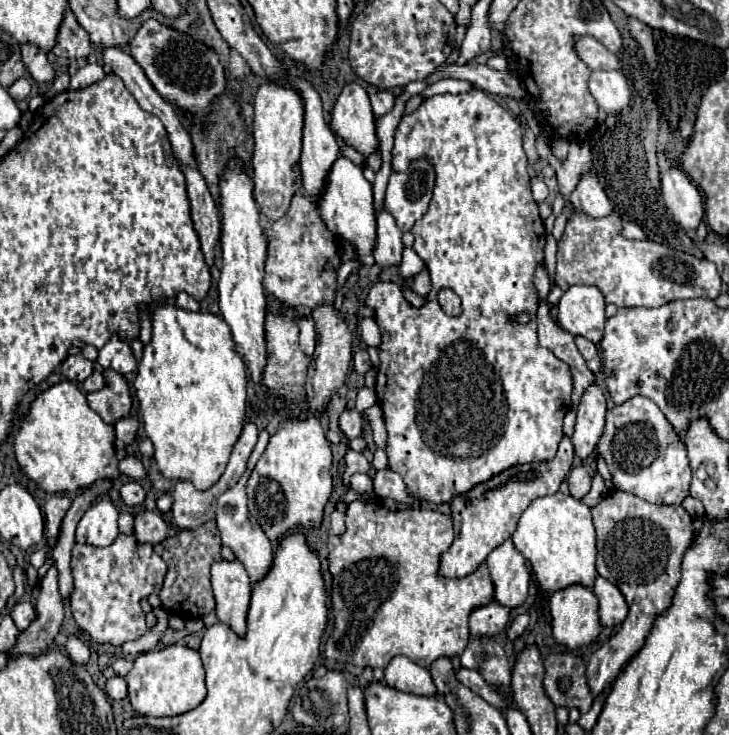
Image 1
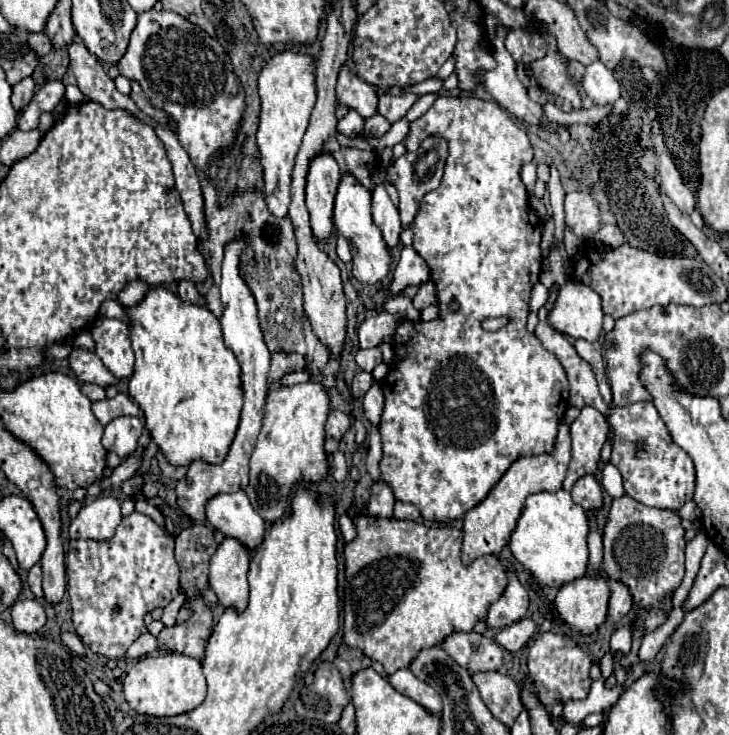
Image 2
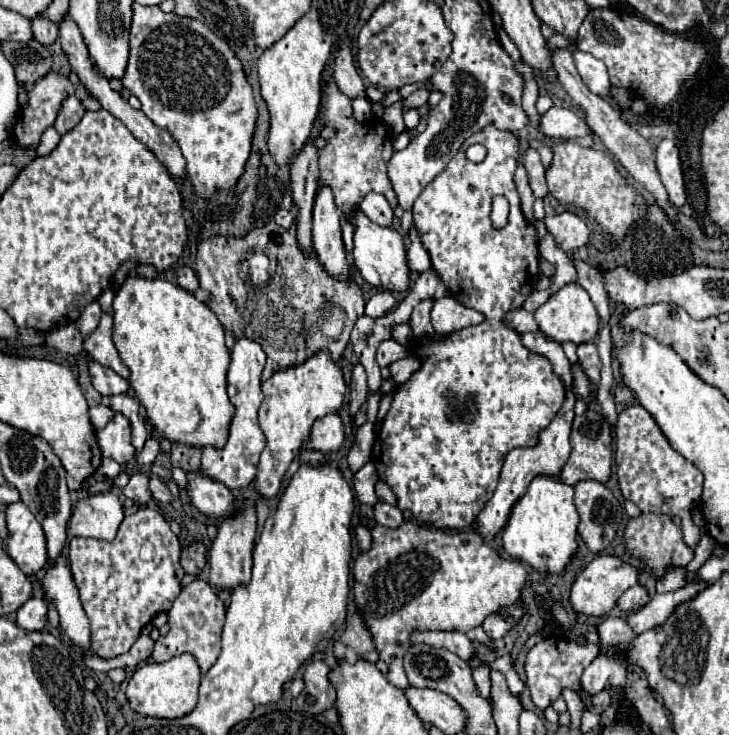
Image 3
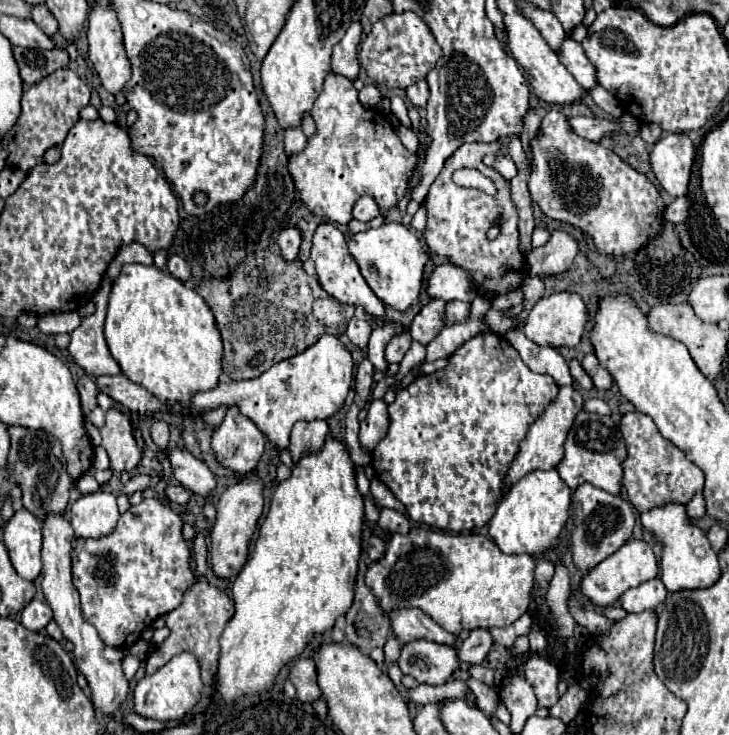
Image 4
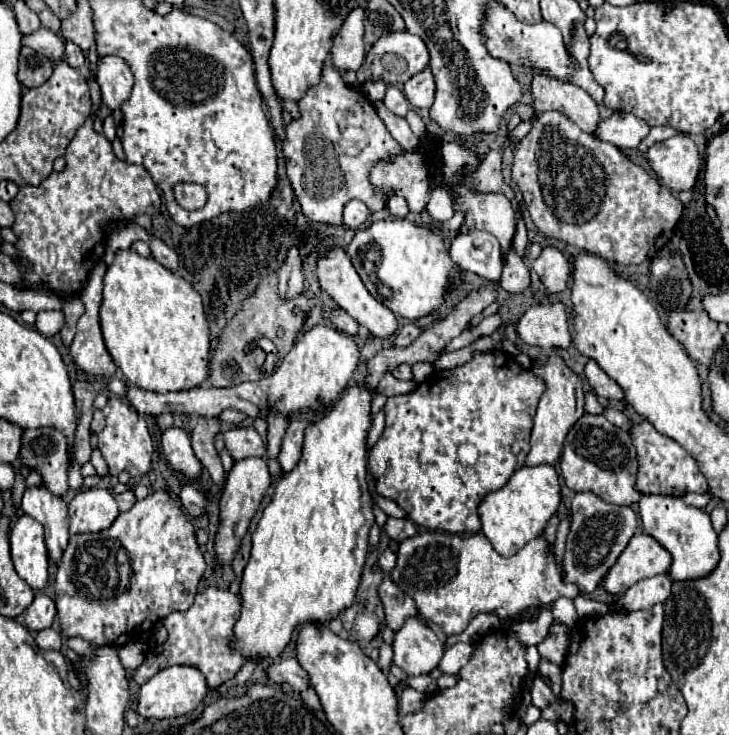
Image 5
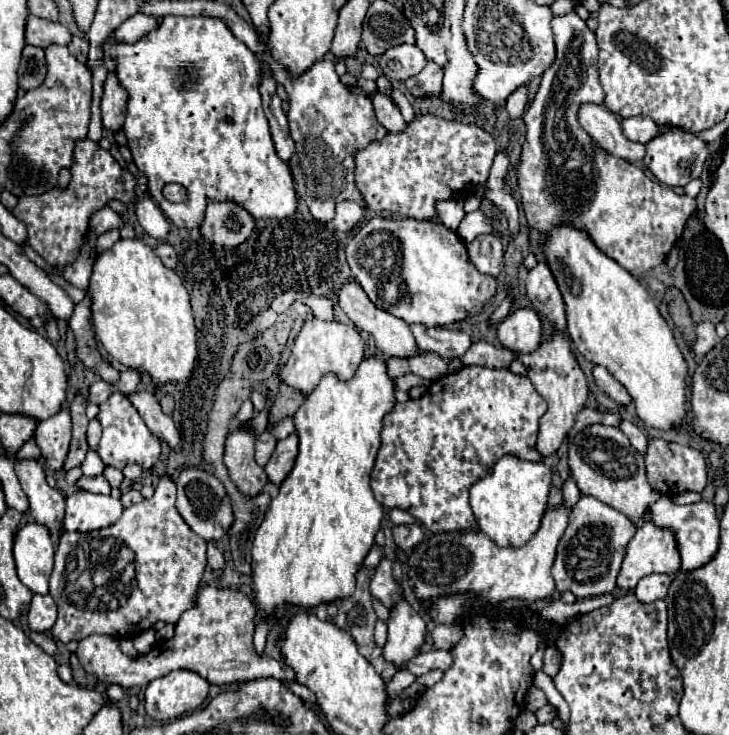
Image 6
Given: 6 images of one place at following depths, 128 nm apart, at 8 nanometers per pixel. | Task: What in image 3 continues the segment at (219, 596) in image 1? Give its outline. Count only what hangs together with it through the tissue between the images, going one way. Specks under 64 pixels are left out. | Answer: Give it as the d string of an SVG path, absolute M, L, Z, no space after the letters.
M244 506L242 512L236 516L224 518L218 536L212 542L210 548L210 584L226 590L234 590L236 586L248 584L250 582L250 570L252 570L252 548L254 548L254 538L256 538L256 512L252 506Z

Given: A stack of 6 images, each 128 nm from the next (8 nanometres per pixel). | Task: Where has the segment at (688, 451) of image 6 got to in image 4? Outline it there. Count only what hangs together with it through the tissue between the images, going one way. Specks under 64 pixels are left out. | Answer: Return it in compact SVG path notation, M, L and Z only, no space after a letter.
M628 412L620 420L620 432L628 448L628 456L622 462L624 478L622 486L628 492L630 504L638 512L646 512L666 504L686 506L694 494L700 494L704 488L704 472L692 464L682 450L678 450L670 440L666 440L654 420L642 412Z

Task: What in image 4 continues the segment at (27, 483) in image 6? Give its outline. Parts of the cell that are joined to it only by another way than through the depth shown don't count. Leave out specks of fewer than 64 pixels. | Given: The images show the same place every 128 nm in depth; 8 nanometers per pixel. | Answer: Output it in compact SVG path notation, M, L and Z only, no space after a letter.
M46 516L44 524L42 524L42 532L44 532L44 546L42 546L42 592L46 602L50 604L50 608L54 610L54 620L58 622L58 626L62 628L64 636L74 644L74 656L76 656L76 666L78 670L86 676L88 686L92 690L92 702L94 708L98 712L104 714L112 714L120 708L120 704L126 700L128 694L128 680L122 674L122 650L114 650L108 648L96 628L86 622L82 618L82 610L80 610L80 594L74 588L72 582L72 564L70 564L70 542L74 538L72 526L68 524L68 520L64 520L64 516Z

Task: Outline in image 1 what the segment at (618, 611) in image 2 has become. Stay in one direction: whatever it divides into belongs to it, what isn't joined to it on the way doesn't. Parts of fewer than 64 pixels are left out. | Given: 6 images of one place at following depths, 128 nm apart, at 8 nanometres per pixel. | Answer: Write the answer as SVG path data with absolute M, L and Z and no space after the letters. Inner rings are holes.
M594 472L594 476L592 476L592 488L590 488L590 492L582 498L582 502L584 502L586 506L596 506L596 504L606 496L606 492L608 492L608 488L606 488L606 484L604 484L604 478L602 478L598 472ZM602 576L596 578L596 584L592 590L598 598L600 624L604 628L614 628L614 626L622 624L624 616L628 614L628 604L626 604L622 592Z

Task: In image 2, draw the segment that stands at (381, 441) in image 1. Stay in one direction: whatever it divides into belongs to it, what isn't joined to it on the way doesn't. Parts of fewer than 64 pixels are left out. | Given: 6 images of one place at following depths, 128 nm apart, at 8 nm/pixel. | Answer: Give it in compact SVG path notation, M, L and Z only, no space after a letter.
M374 384L368 394L364 396L362 400L362 406L364 406L364 416L374 424L378 426L380 424L380 416L382 416L382 406L384 406L384 396L380 392L380 386Z

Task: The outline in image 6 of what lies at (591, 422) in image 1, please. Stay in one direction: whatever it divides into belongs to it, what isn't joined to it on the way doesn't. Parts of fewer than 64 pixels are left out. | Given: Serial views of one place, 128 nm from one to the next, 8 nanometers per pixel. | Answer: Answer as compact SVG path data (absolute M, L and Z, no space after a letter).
M592 424L580 430L568 446L568 468L582 494L590 494L624 512L632 518L632 522L638 522L648 512L648 506L660 498L660 494L646 480L644 456L616 426Z

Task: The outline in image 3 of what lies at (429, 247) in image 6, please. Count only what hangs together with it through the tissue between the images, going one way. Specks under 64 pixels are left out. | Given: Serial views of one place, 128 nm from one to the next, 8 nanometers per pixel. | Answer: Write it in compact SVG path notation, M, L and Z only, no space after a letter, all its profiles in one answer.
M356 204L348 216L348 222L354 226L354 266L358 268L360 276L370 284L378 288L386 288L390 292L406 292L408 290L408 276L410 270L406 266L406 248L404 248L404 236L392 228L384 228L374 224L366 218L366 214Z

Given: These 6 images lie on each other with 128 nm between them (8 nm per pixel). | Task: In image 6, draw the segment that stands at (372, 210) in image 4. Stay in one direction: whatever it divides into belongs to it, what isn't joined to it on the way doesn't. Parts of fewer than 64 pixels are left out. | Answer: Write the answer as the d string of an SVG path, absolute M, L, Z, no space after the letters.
M340 202L336 206L336 216L334 216L334 226L340 232L352 232L360 220L364 218L364 208L358 206L356 202Z

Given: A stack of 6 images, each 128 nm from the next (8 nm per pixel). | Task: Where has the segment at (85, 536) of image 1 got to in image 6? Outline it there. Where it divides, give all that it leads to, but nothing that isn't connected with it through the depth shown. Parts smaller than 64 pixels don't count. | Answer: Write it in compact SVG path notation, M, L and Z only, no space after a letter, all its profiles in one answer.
M78 490L66 498L64 528L68 532L92 532L112 526L122 514L120 500L104 494L92 494Z

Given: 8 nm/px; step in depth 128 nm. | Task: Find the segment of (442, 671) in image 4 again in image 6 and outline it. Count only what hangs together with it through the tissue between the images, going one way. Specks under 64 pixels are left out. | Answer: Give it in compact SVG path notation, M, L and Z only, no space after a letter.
M402 600L400 604L396 604L396 608L390 610L384 658L394 666L404 668L412 658L420 654L424 642L426 622L406 600Z

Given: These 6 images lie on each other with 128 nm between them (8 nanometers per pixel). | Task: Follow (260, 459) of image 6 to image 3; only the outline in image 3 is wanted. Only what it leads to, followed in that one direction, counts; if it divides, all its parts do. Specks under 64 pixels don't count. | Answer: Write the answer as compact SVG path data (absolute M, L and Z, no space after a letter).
M240 336L234 340L232 346L232 364L228 370L228 396L232 404L236 406L236 414L230 424L230 436L228 442L222 450L214 448L204 448L202 450L202 460L200 460L200 474L222 482L228 488L244 488L254 480L256 474L256 464L260 458L260 452L264 450L264 434L260 432L258 426L258 408L264 400L262 394L262 370L266 364L266 354L260 348L258 342Z

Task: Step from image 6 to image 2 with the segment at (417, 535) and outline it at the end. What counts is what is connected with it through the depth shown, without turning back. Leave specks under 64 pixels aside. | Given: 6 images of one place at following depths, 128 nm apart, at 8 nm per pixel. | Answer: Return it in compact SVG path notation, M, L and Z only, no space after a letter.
M378 480L372 484L370 494L372 496L368 504L368 514L378 516L378 518L392 518L392 508L396 502L392 488L384 480Z

